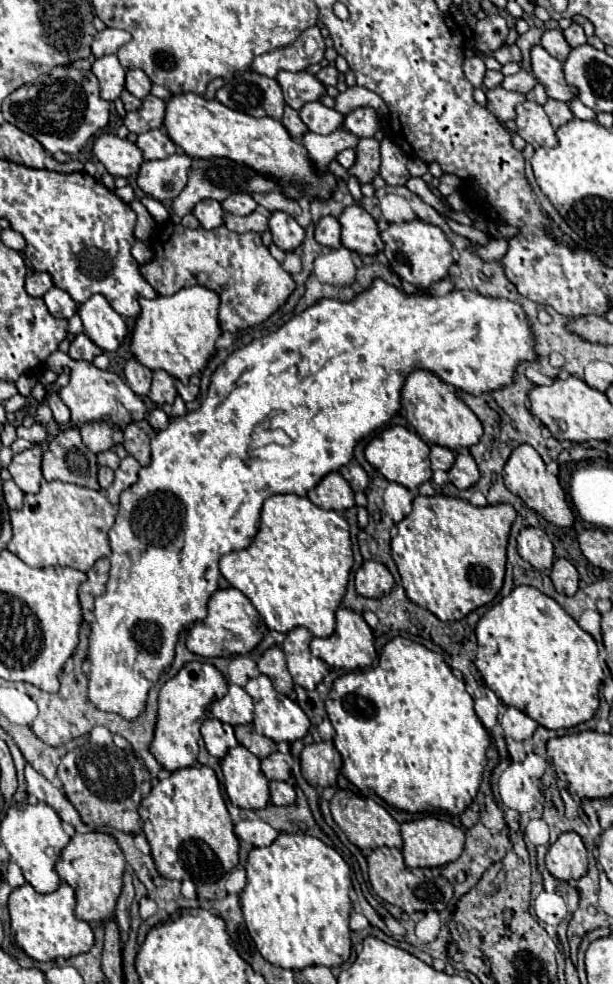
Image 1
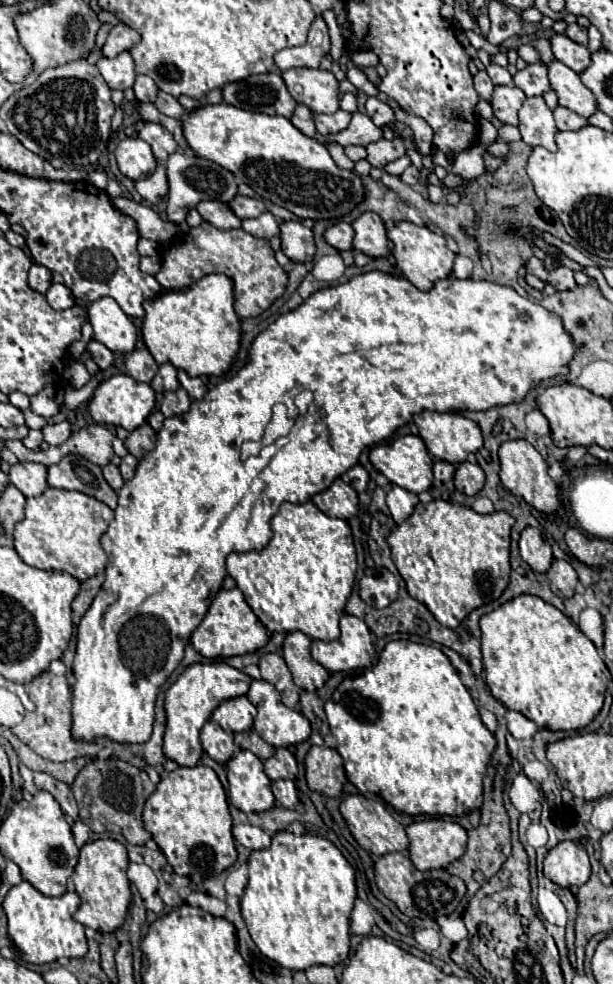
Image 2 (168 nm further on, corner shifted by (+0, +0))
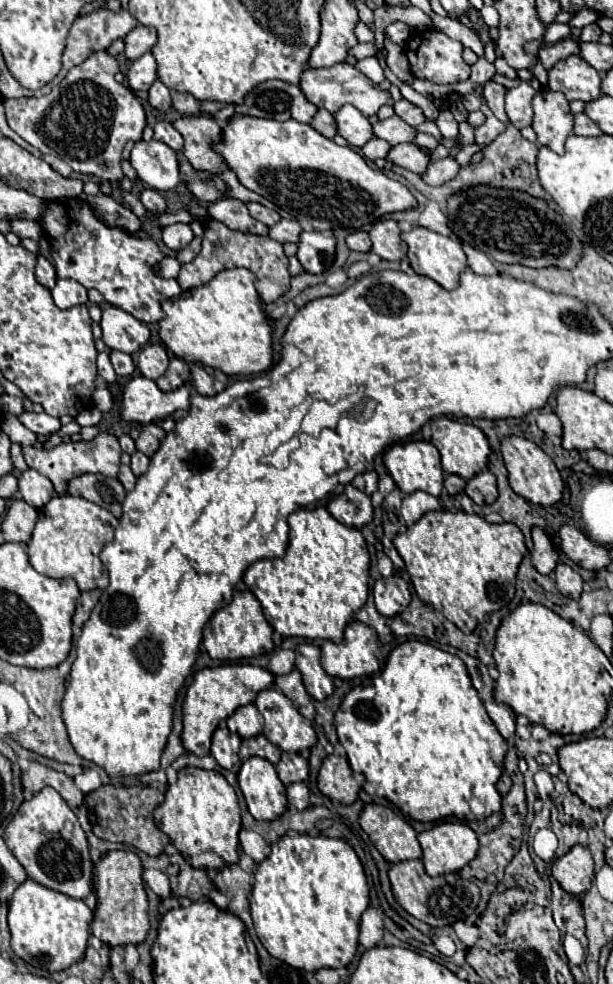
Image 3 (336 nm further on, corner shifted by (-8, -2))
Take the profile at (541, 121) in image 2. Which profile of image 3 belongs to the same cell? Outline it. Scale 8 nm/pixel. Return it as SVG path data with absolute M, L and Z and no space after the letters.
M540 91L532 99L534 121L532 129L536 131L536 143L550 147L554 153L564 153L566 137L572 133L572 113L568 109L568 99L560 91Z

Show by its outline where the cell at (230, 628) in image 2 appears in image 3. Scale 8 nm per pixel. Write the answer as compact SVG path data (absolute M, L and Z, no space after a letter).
M236 591L232 603L218 609L212 619L204 627L204 647L212 659L234 661L256 655L270 655L274 651L272 641L272 625L266 621L260 601L252 595L252 591Z

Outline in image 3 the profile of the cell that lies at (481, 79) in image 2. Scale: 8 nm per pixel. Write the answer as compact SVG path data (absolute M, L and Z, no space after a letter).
M488 81L484 85L484 97L488 101L488 107L492 109L492 113L502 123L508 123L508 117L506 117L506 111L504 111L504 95L506 95L506 87L504 85L498 85L494 81Z

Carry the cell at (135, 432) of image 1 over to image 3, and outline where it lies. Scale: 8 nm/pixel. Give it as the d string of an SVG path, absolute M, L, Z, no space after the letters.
M150 423L150 425L146 425L146 427L140 429L140 437L136 439L136 449L142 451L144 455L152 457L156 453L156 449L158 449L160 441L164 439L164 435L166 433L164 433L164 429L160 425Z

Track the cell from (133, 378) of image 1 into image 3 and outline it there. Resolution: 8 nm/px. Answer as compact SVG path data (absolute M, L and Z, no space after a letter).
M146 345L140 353L138 353L138 359L136 359L136 369L156 381L160 375L164 375L164 371L168 369L168 353L162 345Z

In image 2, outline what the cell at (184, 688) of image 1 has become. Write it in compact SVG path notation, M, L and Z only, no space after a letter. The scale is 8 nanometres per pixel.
M198 663L190 665L174 685L166 691L164 707L166 707L166 735L164 735L164 755L178 765L194 767L202 757L202 743L200 743L200 729L210 719L212 711L228 699L240 697L248 693L252 677L230 667L228 663Z

